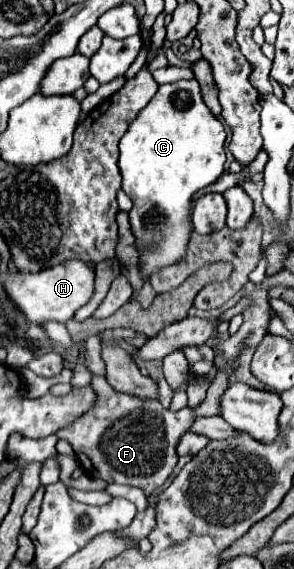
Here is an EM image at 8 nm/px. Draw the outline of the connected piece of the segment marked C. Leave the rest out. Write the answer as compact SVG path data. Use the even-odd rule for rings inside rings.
M178 80L172 84L162 84L154 98L140 110L136 120L130 124L128 132L122 136L118 168L122 174L122 190L134 202L130 210L130 224L132 234L136 238L136 250L140 254L140 270L146 278L162 272L168 266L178 264L186 256L186 248L194 232L192 196L198 190L214 184L222 176L226 162L224 140L224 126L204 104L196 80Z

